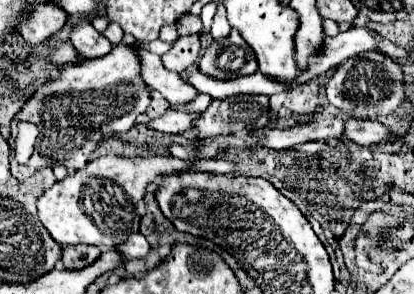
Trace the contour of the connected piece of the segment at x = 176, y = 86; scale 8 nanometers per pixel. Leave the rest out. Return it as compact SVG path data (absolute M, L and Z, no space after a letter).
M141 49L141 75L151 89L157 89L171 105L187 105L197 97L197 89L189 85L181 73L165 69L159 55Z

